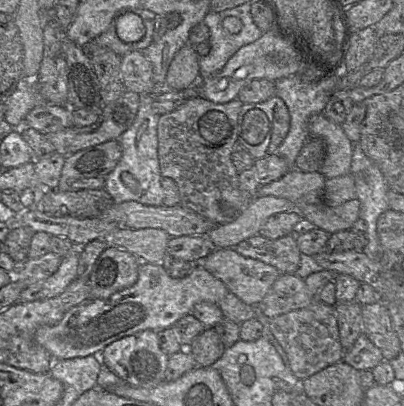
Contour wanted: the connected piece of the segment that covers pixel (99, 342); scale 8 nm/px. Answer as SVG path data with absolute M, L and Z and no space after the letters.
M141 262L136 283L128 288L118 291L105 299L89 299L64 313L62 320L51 326L41 326L34 339L56 360L100 355L109 344L126 336L143 330L161 330L170 328L187 314L191 314L193 307L200 302L217 304L229 293L226 285L197 263L192 272L184 278L173 278L162 264Z

